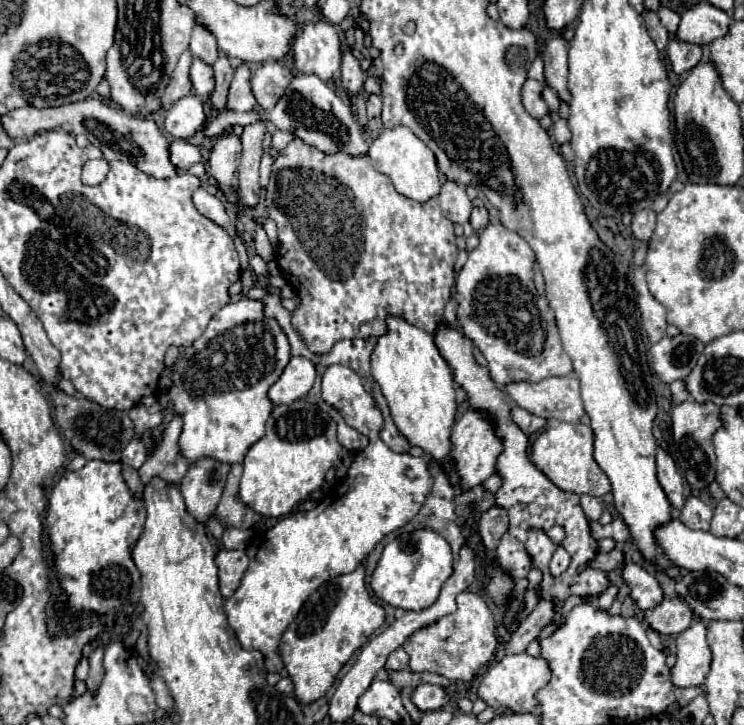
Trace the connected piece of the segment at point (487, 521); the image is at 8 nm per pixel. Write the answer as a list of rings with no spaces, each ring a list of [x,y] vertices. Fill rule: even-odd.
[[[493,506],[479,518],[479,534],[483,540],[483,546],[489,554],[495,552],[495,546],[499,544],[499,538],[507,532],[509,528],[509,516],[507,510]]]

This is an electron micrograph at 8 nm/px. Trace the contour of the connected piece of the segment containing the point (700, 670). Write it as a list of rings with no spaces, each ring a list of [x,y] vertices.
[[[701,620],[693,624],[675,639],[675,652],[667,652],[667,647],[664,650],[665,654],[677,653],[677,664],[670,671],[671,682],[677,687],[695,687],[699,682],[703,684],[703,678],[709,672],[711,650],[705,640],[707,628]]]

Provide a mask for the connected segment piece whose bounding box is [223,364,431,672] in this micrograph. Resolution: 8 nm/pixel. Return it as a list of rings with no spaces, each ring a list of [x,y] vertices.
[[[335,364],[329,366],[323,374],[323,400],[339,410],[347,426],[355,428],[357,432],[365,434],[369,438],[369,446],[363,451],[357,452],[347,472],[347,478],[338,484],[334,491],[347,491],[343,494],[331,494],[318,503],[317,508],[309,512],[293,512],[285,518],[281,518],[273,528],[269,528],[261,540],[255,540],[249,544],[249,568],[241,578],[239,588],[231,598],[223,600],[223,610],[227,614],[227,622],[233,628],[237,640],[245,650],[259,650],[265,658],[265,670],[267,672],[281,672],[283,662],[279,656],[279,640],[287,626],[295,620],[299,608],[305,604],[305,600],[327,580],[353,572],[375,548],[375,544],[389,532],[405,526],[425,504],[425,496],[431,490],[431,474],[425,458],[415,458],[411,454],[397,454],[385,442],[381,440],[379,432],[383,428],[383,416],[375,400],[365,392],[359,376],[343,366]]]

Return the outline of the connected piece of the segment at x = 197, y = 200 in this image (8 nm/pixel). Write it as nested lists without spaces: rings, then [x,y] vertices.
[[[197,188],[195,194],[193,194],[193,204],[195,204],[195,208],[197,208],[203,216],[207,216],[209,220],[213,220],[213,222],[219,224],[221,228],[225,228],[231,236],[235,234],[235,226],[233,226],[231,218],[227,216],[223,202],[221,202],[217,196],[209,194],[205,188]]]

